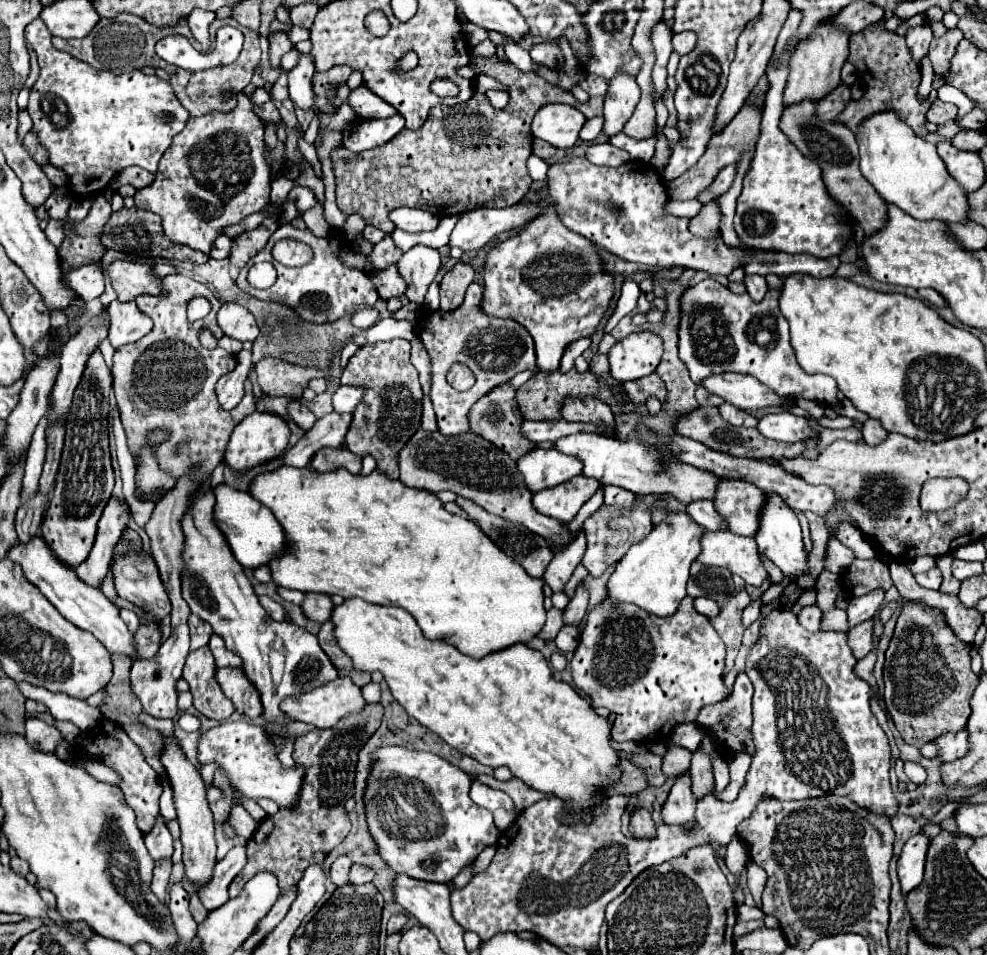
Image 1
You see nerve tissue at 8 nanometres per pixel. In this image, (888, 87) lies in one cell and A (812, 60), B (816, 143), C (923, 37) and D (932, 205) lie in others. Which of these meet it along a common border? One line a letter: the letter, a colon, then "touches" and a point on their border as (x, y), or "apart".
A: touches (848, 44)
B: touches (845, 125)
C: touches (910, 51)
D: touches (898, 115)

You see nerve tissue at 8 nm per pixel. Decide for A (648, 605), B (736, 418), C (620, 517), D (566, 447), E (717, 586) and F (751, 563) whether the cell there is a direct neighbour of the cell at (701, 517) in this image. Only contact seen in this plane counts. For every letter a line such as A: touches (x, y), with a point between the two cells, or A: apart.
A: touches (694, 521)
B: apart
C: apart
D: touches (700, 499)
E: apart
F: touches (714, 531)

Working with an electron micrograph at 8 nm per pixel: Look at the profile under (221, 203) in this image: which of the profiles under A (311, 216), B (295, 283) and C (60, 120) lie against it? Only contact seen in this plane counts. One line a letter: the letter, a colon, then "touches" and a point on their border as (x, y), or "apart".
A: apart
B: apart
C: touches (170, 144)

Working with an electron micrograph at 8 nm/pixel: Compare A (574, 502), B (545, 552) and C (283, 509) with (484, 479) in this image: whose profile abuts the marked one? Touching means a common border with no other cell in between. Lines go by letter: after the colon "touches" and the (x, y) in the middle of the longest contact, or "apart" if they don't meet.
A: touches (544, 513)
B: touches (504, 518)
C: touches (416, 487)

